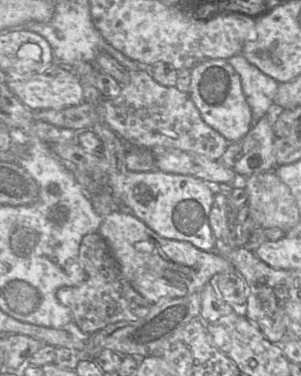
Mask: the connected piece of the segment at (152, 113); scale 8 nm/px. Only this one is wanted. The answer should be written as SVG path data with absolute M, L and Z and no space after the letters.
M149 69L131 72L127 85L114 98L103 98L98 104L85 100L78 105L63 109L33 110L34 120L51 123L58 127L76 131L92 129L97 121L104 121L128 145L146 149L178 149L219 160L229 142L208 126L191 100L188 93L180 92L175 86L166 87L157 83Z

